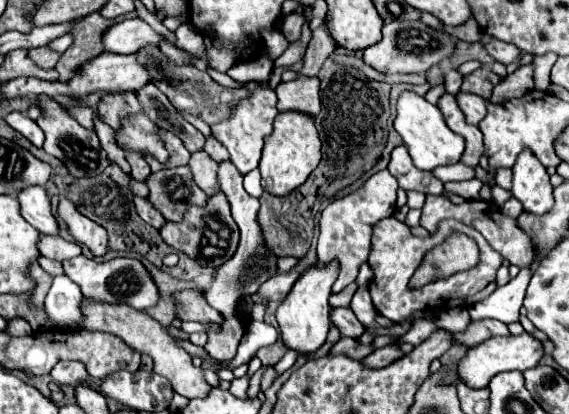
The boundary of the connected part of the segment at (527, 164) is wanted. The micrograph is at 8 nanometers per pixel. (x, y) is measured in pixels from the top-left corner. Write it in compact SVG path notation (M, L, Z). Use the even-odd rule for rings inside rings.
M524 149L514 167L514 179L512 179L512 193L516 199L522 201L524 211L542 215L552 205L552 183L546 167L536 159L536 155L530 149Z

